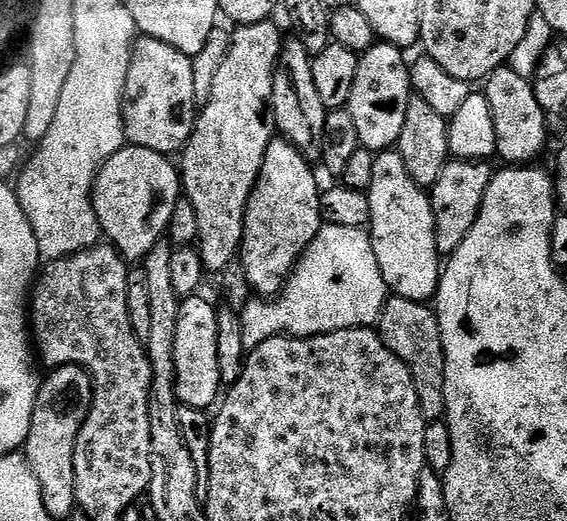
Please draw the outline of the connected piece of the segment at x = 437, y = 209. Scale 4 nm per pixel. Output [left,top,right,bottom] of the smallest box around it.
[428,159,495,258]

